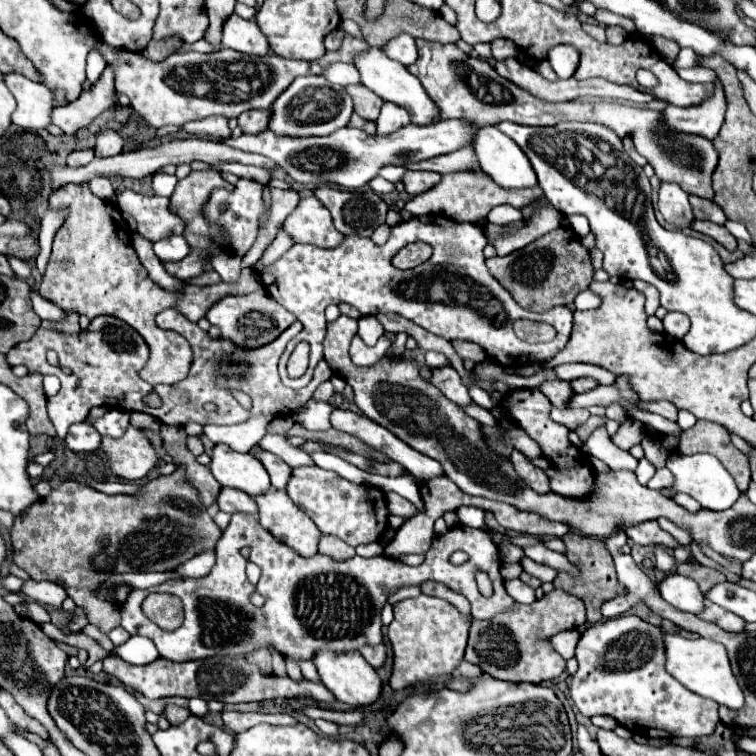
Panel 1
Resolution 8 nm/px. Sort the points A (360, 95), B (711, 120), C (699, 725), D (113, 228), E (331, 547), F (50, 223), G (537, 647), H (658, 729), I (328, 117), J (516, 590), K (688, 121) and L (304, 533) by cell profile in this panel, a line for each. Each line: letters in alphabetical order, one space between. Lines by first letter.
A
B K
C H
D
E
F
G
I
J
L

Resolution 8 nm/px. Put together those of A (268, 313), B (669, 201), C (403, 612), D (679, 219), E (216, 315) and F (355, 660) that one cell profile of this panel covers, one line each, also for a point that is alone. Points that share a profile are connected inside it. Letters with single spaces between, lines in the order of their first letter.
A E
B D
C
F

